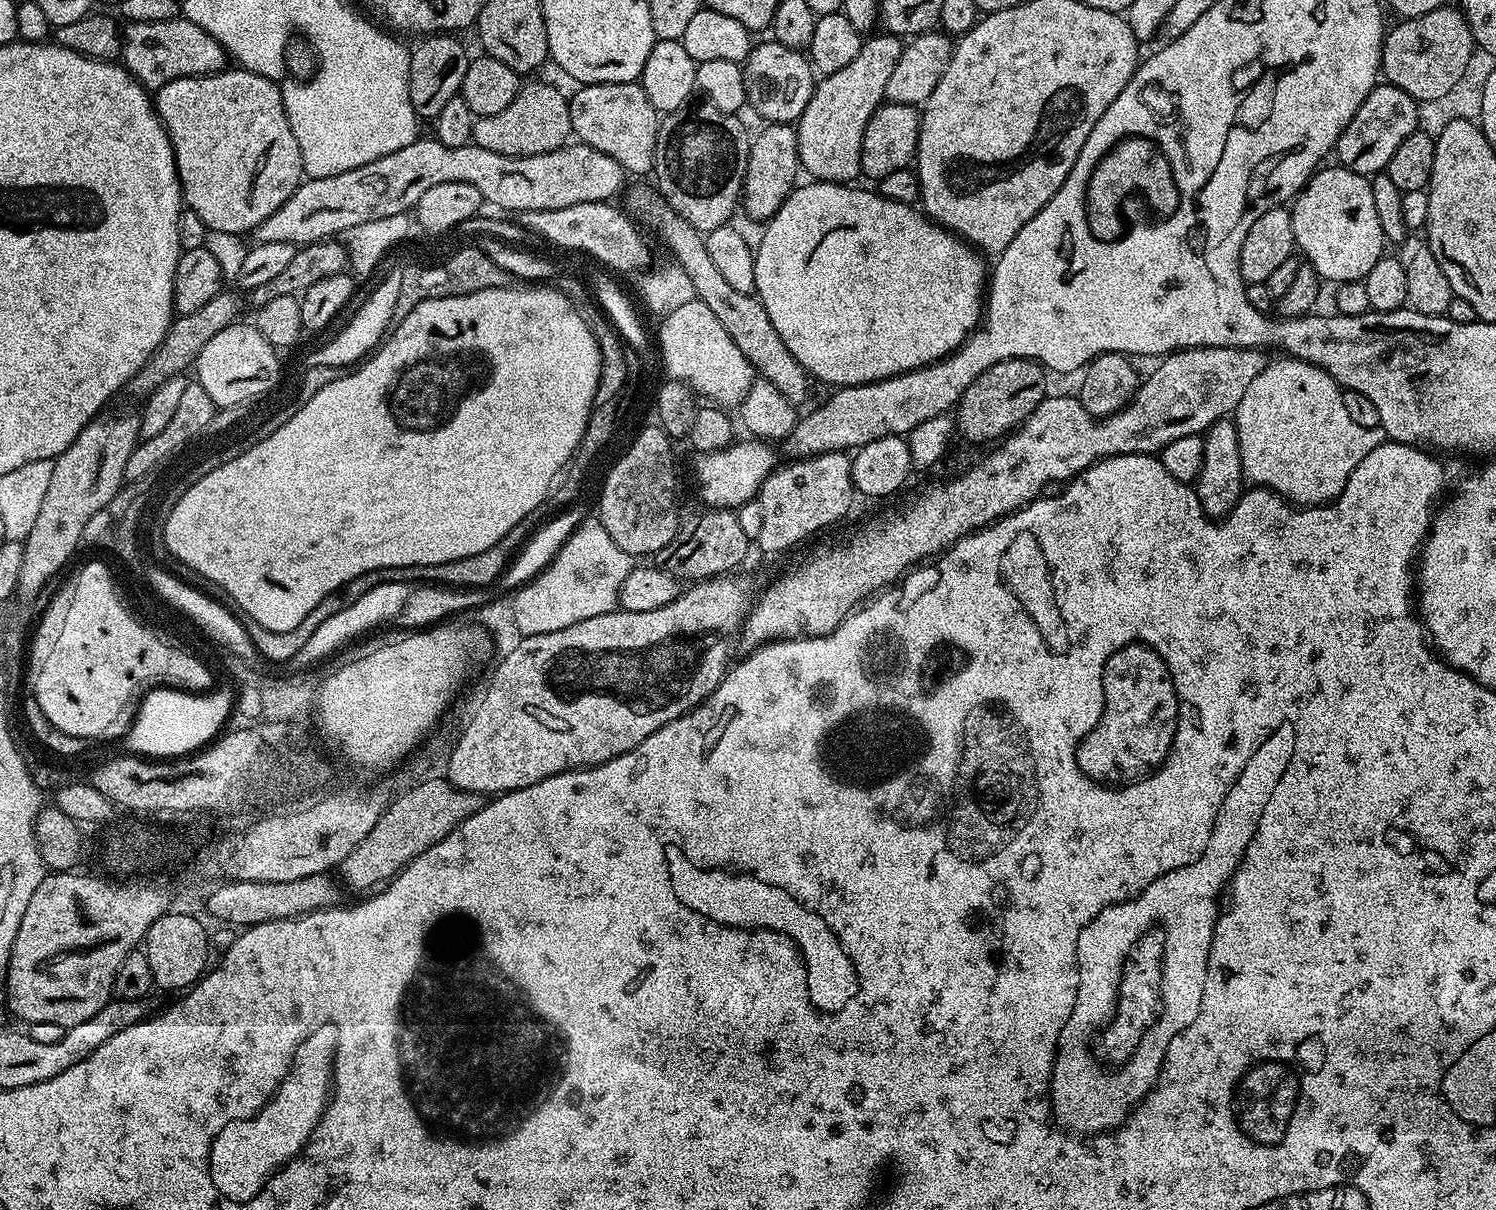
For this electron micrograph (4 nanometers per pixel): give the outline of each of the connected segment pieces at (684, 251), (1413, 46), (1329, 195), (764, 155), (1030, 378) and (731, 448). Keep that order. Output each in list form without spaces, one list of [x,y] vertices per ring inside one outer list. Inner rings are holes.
[[[655,187],[627,189],[627,211],[633,217],[645,220],[652,225],[654,231],[664,239],[666,247],[672,251],[671,259],[679,264],[682,270],[686,270],[686,278],[696,291],[696,299],[701,300],[710,308],[711,313],[718,318],[726,333],[733,339],[734,345],[746,356],[749,362],[765,380],[769,380],[791,404],[800,406],[808,396],[808,384],[810,377],[808,371],[800,365],[798,358],[786,350],[786,342],[778,338],[778,330],[770,322],[770,314],[762,306],[762,302],[755,295],[747,296],[739,290],[733,290],[730,282],[722,278],[718,266],[714,266],[714,260],[710,254],[706,254],[704,236],[690,226],[660,195]]]
[[[1456,6],[1430,10],[1430,14],[1409,16],[1399,21],[1397,28],[1389,27],[1380,55],[1382,76],[1387,83],[1406,90],[1417,102],[1439,98],[1449,93],[1465,67],[1473,65],[1474,45],[1470,26],[1464,13]]]
[[[1339,166],[1321,167],[1312,173],[1303,190],[1291,201],[1292,225],[1299,255],[1319,274],[1321,281],[1333,280],[1333,285],[1348,284],[1351,280],[1363,281],[1374,270],[1374,262],[1385,255],[1386,241],[1382,222],[1378,222],[1378,210],[1374,207],[1372,181],[1354,170]]]
[[[765,123],[760,133],[751,137],[748,145],[748,161],[744,171],[742,212],[752,220],[767,222],[779,210],[782,202],[797,187],[796,172],[801,171],[798,158],[796,129],[792,124]]]
[[[1013,358],[990,366],[981,376],[974,378],[974,382],[970,382],[970,386],[966,386],[966,390],[961,394],[960,402],[954,409],[955,431],[964,435],[972,444],[989,443],[988,445],[1015,432],[1025,418],[1044,401],[1044,397],[1049,395],[1047,378],[1049,379],[1045,369],[1034,360]]]
[[[755,438],[737,439],[722,450],[699,453],[696,460],[696,484],[700,487],[700,496],[708,508],[726,508],[738,510],[746,502],[757,499],[760,487],[766,478],[778,467],[776,452],[771,443]]]

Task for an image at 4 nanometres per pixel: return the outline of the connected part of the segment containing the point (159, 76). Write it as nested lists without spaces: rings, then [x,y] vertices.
[[[183,18],[166,22],[125,23],[122,28],[124,45],[120,51],[123,67],[145,89],[155,90],[174,82],[174,78],[187,76],[212,76],[229,67],[230,57],[202,26]]]

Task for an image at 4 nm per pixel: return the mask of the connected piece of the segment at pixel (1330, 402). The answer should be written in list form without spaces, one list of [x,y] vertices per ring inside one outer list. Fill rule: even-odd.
[[[1295,358],[1273,359],[1246,386],[1242,402],[1238,402],[1234,423],[1238,430],[1238,446],[1242,454],[1242,470],[1249,485],[1269,488],[1281,498],[1297,506],[1328,506],[1337,500],[1350,478],[1354,466],[1380,444],[1385,443],[1383,427],[1358,426],[1346,411],[1344,392],[1330,374],[1318,366]]]

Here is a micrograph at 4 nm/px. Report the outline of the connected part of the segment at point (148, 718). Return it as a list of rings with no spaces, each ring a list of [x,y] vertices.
[[[172,686],[152,689],[139,701],[138,707],[135,709],[135,712],[137,711],[136,721],[133,722],[132,729],[128,732],[128,744],[132,747],[129,749],[145,758],[183,758],[189,754],[195,754],[201,748],[211,744],[213,740],[217,739],[221,729],[227,725],[229,717],[233,715],[233,693],[231,691],[228,693],[224,688],[218,688],[199,694],[181,692]]]

